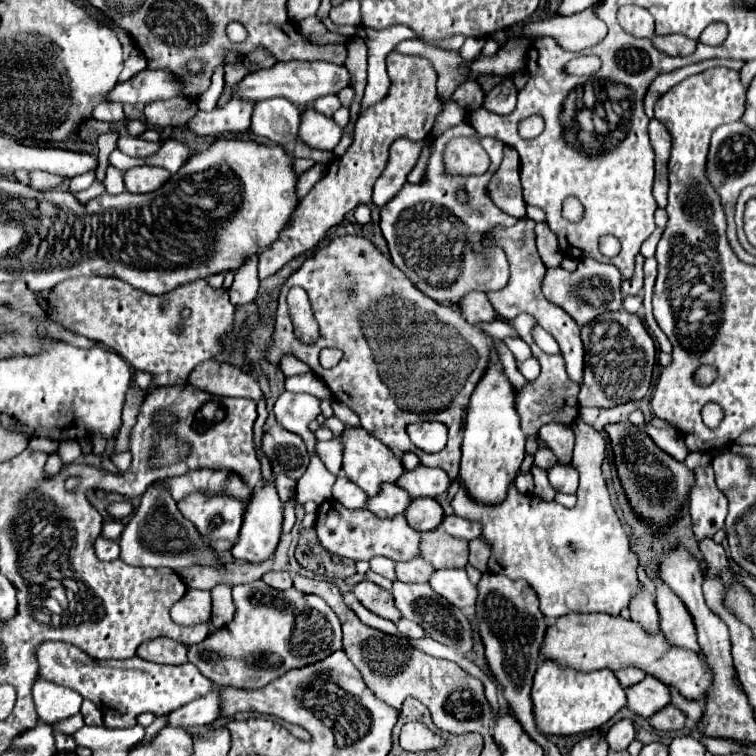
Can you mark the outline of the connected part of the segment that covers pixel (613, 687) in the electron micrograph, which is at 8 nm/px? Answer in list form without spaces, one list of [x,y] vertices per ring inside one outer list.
[[[543,660],[535,672],[531,698],[535,704],[535,722],[543,734],[581,734],[591,732],[611,720],[625,704],[625,690],[621,688],[613,670],[579,672],[561,666],[553,660]]]

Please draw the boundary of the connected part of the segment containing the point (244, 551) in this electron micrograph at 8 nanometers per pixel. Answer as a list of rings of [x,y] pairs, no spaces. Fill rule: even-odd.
[[[261,482],[261,486],[255,488],[253,498],[247,502],[245,520],[239,532],[239,538],[231,550],[233,558],[245,560],[245,562],[265,562],[275,552],[279,540],[281,540],[281,528],[283,528],[283,502],[279,500],[275,486]]]

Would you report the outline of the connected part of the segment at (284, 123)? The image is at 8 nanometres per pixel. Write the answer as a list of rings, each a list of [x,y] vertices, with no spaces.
[[[269,98],[255,104],[251,130],[273,144],[289,144],[297,140],[301,112],[285,98]]]

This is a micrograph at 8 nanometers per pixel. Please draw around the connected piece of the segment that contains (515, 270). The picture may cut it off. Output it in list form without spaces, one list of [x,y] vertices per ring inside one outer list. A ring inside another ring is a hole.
[[[525,216],[513,228],[497,228],[493,232],[493,242],[507,252],[511,276],[509,276],[509,282],[507,282],[505,288],[487,294],[489,302],[499,312],[499,316],[509,320],[509,322],[521,312],[527,312],[527,314],[535,316],[539,326],[545,328],[559,342],[561,354],[563,354],[563,358],[567,362],[569,378],[575,380],[575,382],[581,382],[581,374],[583,374],[583,344],[581,344],[581,338],[579,338],[579,326],[563,308],[551,304],[541,292],[541,278],[545,278],[547,268],[545,268],[545,264],[543,264],[543,260],[541,260],[541,256],[539,256],[539,252],[535,248],[535,222]]]

